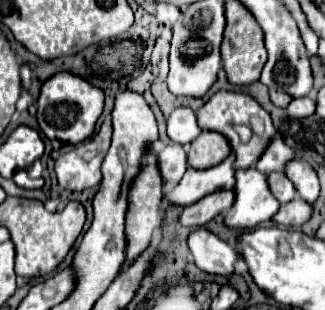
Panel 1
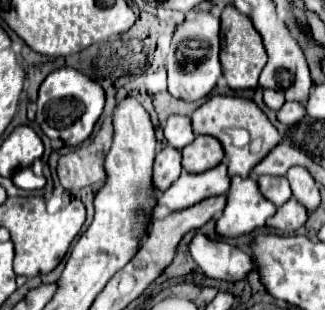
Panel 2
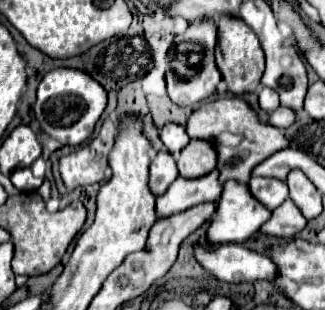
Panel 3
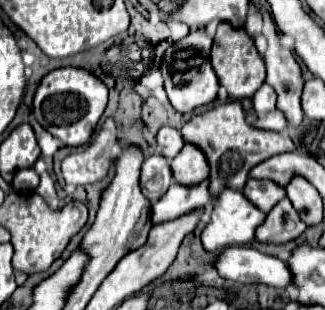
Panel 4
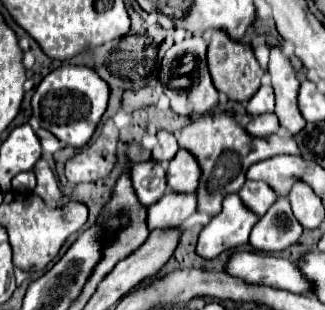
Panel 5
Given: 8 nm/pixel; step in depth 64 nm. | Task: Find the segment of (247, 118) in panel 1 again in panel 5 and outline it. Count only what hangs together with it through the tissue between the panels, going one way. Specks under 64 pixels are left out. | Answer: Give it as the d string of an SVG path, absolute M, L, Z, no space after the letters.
M220 114L220 116L200 116L200 124L190 124L184 126L178 134L178 146L188 150L198 166L200 166L200 182L196 188L196 210L198 212L208 212L210 216L220 214L222 208L222 200L232 194L238 192L244 184L244 174L246 170L260 160L266 160L270 156L278 156L278 154L294 154L298 156L298 144L294 142L294 138L288 136L266 136L266 138L252 138L244 132L244 128L228 114Z

